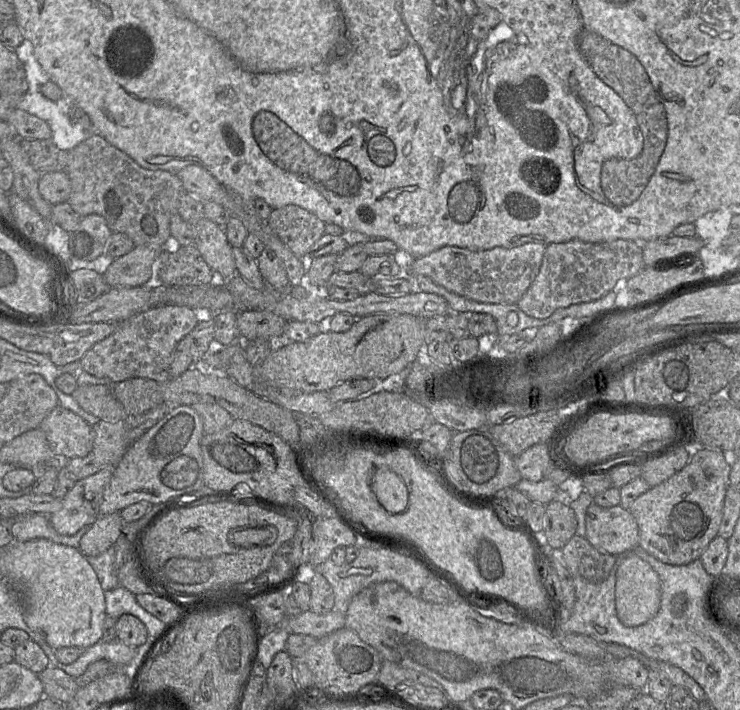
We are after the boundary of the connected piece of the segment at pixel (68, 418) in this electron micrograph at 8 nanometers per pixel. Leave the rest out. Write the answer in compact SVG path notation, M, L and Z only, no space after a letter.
M56 406L40 423L55 456L62 460L85 457L93 448L93 430L71 410Z

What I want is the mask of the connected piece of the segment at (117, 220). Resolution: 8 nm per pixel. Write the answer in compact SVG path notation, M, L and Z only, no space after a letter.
M99 135L91 136L69 152L65 172L71 183L67 203L80 217L90 214L102 216L113 233L127 235L135 246L149 245L164 248L171 243L170 221L172 216L178 214L180 197L185 193L182 182L176 174L141 167Z

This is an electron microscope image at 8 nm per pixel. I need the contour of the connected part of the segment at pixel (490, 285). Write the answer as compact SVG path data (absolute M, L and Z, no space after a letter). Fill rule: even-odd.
M530 242L513 248L473 251L444 246L415 259L410 271L424 275L448 291L482 303L517 304L539 273L547 245Z

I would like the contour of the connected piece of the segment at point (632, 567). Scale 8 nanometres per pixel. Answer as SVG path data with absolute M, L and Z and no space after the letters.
M632 552L616 556L615 604L619 621L627 627L640 626L652 619L658 612L661 584L658 574L640 557Z

